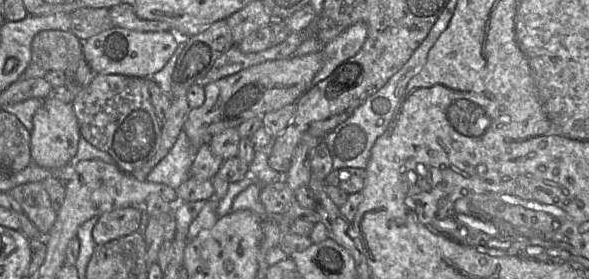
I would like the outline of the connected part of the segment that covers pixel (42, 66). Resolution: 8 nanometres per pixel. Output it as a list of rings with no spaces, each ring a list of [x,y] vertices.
[[[44,30],[31,41],[31,60],[18,80],[44,78],[49,71],[62,71],[83,58],[82,42],[69,31]]]

